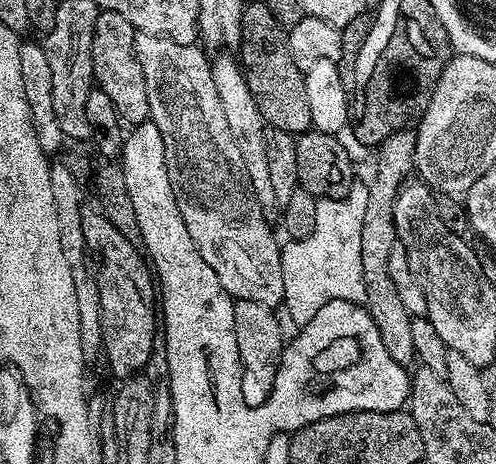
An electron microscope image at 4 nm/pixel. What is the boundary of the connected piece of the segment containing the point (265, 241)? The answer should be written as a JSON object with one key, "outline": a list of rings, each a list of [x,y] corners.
{"outline":[[[150,35],[138,40],[137,57],[143,67],[143,79],[147,79],[149,120],[155,123],[155,127],[159,127],[159,135],[163,135],[167,175],[179,203],[179,215],[187,231],[191,231],[191,239],[195,239],[199,255],[207,259],[207,267],[219,275],[219,283],[229,292],[230,297],[238,301],[255,299],[255,303],[277,307],[285,299],[282,246],[279,241],[277,245],[276,235],[269,230],[272,229],[271,223],[255,199],[247,167],[243,167],[243,155],[239,155],[239,143],[235,143],[231,127],[227,127],[227,115],[223,115],[219,91],[215,91],[210,58],[205,58],[204,51],[197,48],[196,44],[184,45]]]}

